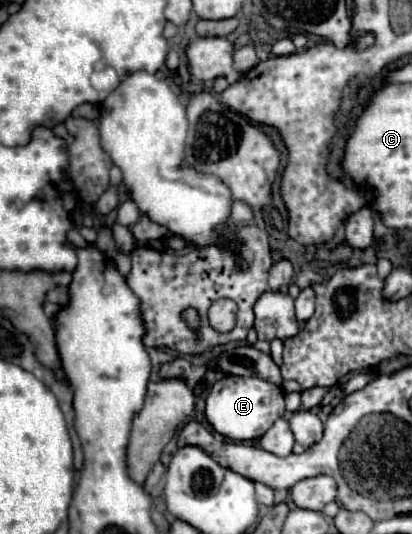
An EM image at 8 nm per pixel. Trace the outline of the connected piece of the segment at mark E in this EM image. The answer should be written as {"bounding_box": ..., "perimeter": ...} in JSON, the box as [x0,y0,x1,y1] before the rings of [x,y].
{"bounding_box":[206,376,284,440],"perimeter":[[[224,376],[208,388],[206,418],[216,432],[220,432],[230,440],[260,438],[282,416],[284,416],[284,392],[280,386],[268,380]]]}

